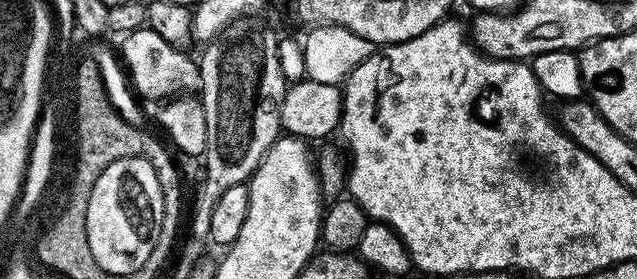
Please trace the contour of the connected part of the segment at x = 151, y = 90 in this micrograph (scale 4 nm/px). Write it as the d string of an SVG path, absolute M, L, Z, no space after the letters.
M149 27L138 28L127 34L121 41L123 59L133 90L135 89L148 99L171 98L178 92L194 93L202 86L201 66L188 57L185 50L167 42Z

